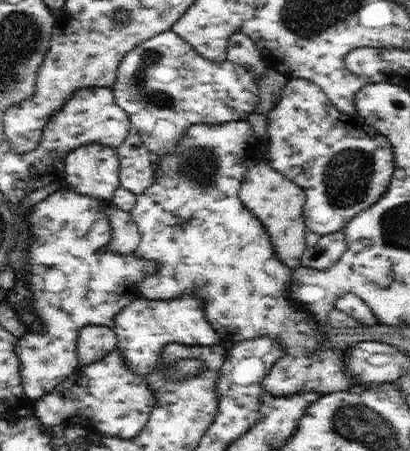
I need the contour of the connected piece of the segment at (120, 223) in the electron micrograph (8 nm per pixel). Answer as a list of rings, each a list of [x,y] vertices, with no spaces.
[[[110,202],[110,206],[106,208],[106,214],[112,227],[112,240],[108,242],[109,248],[122,255],[135,252],[141,236],[131,212],[120,210]]]

